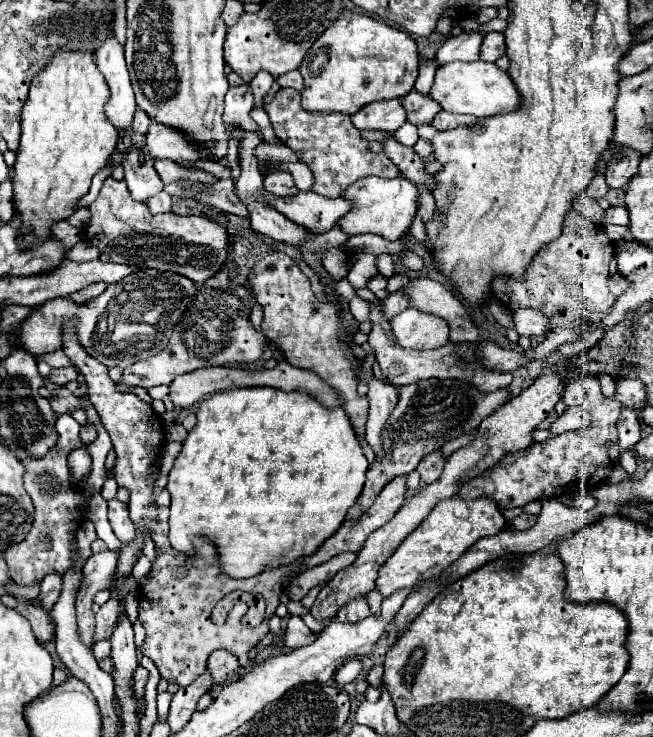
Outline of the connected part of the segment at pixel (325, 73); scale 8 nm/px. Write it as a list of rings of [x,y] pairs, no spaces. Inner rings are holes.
[[[344,8],[336,24],[306,52],[300,72],[304,76],[304,108],[312,112],[354,114],[374,100],[402,98],[414,88],[418,76],[418,48],[406,32]]]

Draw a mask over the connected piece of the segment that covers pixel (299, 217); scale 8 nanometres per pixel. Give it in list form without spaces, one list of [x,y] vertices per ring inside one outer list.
[[[312,190],[298,192],[292,198],[276,198],[270,192],[264,192],[266,202],[282,212],[288,220],[308,228],[314,234],[322,234],[338,224],[338,220],[352,208],[352,200],[338,196],[326,198]]]

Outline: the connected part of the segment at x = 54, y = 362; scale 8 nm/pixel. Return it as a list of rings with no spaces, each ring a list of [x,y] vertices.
[[[56,350],[56,352],[50,352],[50,354],[40,354],[40,356],[36,356],[36,360],[46,362],[52,368],[62,368],[62,366],[70,364],[70,360],[64,356],[62,350]]]

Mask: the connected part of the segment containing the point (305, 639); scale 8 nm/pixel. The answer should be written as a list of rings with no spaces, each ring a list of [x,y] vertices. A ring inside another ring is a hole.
[[[290,616],[286,624],[286,634],[284,634],[284,644],[288,648],[298,648],[304,644],[310,644],[314,640],[314,634],[308,630],[304,620],[300,616]]]

